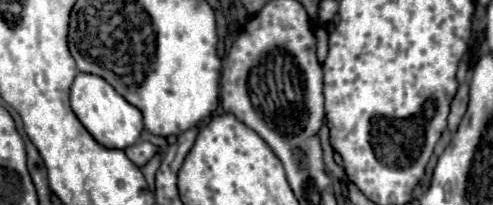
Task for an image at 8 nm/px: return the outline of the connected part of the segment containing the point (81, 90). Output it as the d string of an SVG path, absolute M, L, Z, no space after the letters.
M78 73L70 89L70 103L80 123L106 149L126 149L128 145L140 139L140 133L144 129L140 109L130 105L122 95L118 95L116 89L102 77L90 73Z

